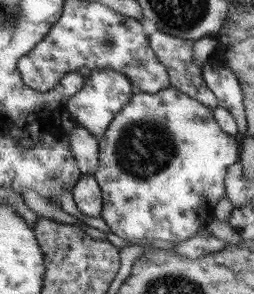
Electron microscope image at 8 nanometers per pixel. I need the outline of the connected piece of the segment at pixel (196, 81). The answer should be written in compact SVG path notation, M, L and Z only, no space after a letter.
M153 33L150 39L151 49L171 74L171 87L202 102L210 109L216 109L219 106L218 99L206 86L202 77L202 67L196 61L192 63L193 41L172 35L162 36L161 33Z

